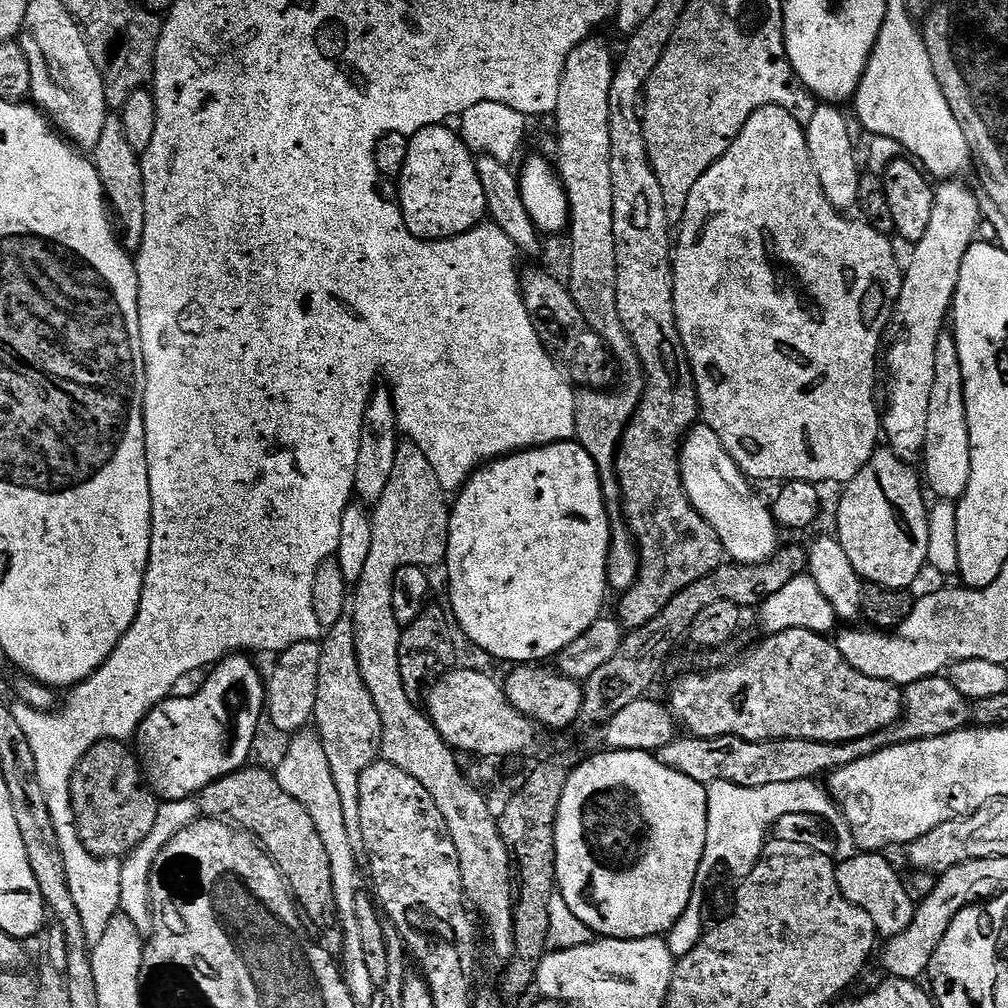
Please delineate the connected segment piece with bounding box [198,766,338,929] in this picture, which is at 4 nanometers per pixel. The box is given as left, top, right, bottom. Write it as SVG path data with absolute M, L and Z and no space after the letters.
M252 767L240 768L203 788L198 793L201 813L205 817L227 818L255 837L278 866L303 915L320 928L335 929L338 917L334 878L330 874L330 858L326 855L326 846L322 846L318 826L314 826L314 818L306 814L306 806L302 806L298 798L290 798L290 794L282 790L275 771Z

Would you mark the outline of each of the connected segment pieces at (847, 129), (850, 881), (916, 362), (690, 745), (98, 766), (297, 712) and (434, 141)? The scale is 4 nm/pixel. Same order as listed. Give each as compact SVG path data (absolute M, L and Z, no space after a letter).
M821 103L814 110L814 118L806 126L804 137L818 174L826 198L835 208L841 210L855 209L858 205L858 186L862 175L862 164L856 161L856 148L852 145L852 128L843 116L841 109L834 104Z
M861 851L857 855L841 859L836 864L836 877L844 897L866 910L870 918L874 918L874 926L881 937L891 938L902 934L902 930L906 930L906 926L914 922L917 901L912 900L910 894L906 894L902 876L896 873L895 866L884 854Z
M944 182L935 189L934 210L926 234L911 249L912 257L903 269L898 320L900 316L904 333L888 356L892 389L888 392L888 409L885 407L882 412L882 436L887 447L909 462L924 451L938 338L950 320L962 258L966 258L966 250L977 239L976 227L982 224L982 200L960 183L964 182Z
M947 675L927 676L913 684L903 685L902 691L904 711L900 719L891 728L883 728L873 736L866 736L861 740L841 744L809 740L750 742L737 736L702 738L688 734L672 744L662 746L658 755L666 766L678 769L682 774L686 774L686 778L694 778L694 782L699 784L707 786L714 782L730 782L738 786L757 788L778 782L816 780L820 775L823 777L831 774L842 766L850 766L850 762L858 758L874 754L879 748L889 748L891 744L908 744L911 740L945 736L969 727L970 702L954 686L954 682L948 680Z
M103 740L80 760L71 778L71 804L79 838L100 858L123 858L154 828L160 800L149 787L135 751L121 740Z
M315 640L298 642L275 657L272 677L266 680L266 720L280 732L295 734L309 727L316 715L320 644Z
M435 124L421 132L411 133L406 154L406 166L398 183L400 188L400 210L404 213L406 226L420 240L449 240L475 228L485 219L487 200L479 181L474 153L455 131L444 124Z

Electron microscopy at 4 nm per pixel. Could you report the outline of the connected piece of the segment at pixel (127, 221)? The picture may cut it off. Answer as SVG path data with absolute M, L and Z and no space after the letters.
M109 115L106 126L102 126L102 138L98 140L98 146L91 153L90 159L100 175L106 203L118 225L120 242L129 254L135 254L142 246L142 234L146 226L144 165L141 153L136 152L126 139L126 130L122 130L119 115Z

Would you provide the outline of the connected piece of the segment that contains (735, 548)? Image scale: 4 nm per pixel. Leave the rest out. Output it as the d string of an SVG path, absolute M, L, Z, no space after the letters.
M697 422L683 437L680 449L680 477L689 502L706 518L718 534L727 559L739 564L761 564L779 551L781 542L779 525L772 516L769 503L756 494L753 483L730 458L722 438L714 434L707 424Z

